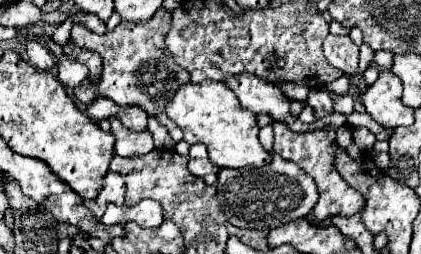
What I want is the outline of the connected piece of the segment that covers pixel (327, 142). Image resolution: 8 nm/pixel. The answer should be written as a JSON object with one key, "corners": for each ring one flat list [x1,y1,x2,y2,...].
{"corners":[[274,122,272,126,274,126,272,152,282,156,284,160,298,164,318,184,320,200,314,208,314,216,318,216,318,220,326,220,330,216,352,216,352,214,360,214,364,210,366,200,360,196,360,192,356,192,352,186,346,184,346,180,338,174,338,170,334,166,334,156,336,156,336,132,334,130,322,128,322,130,308,130,304,134,296,134,282,122]]}

